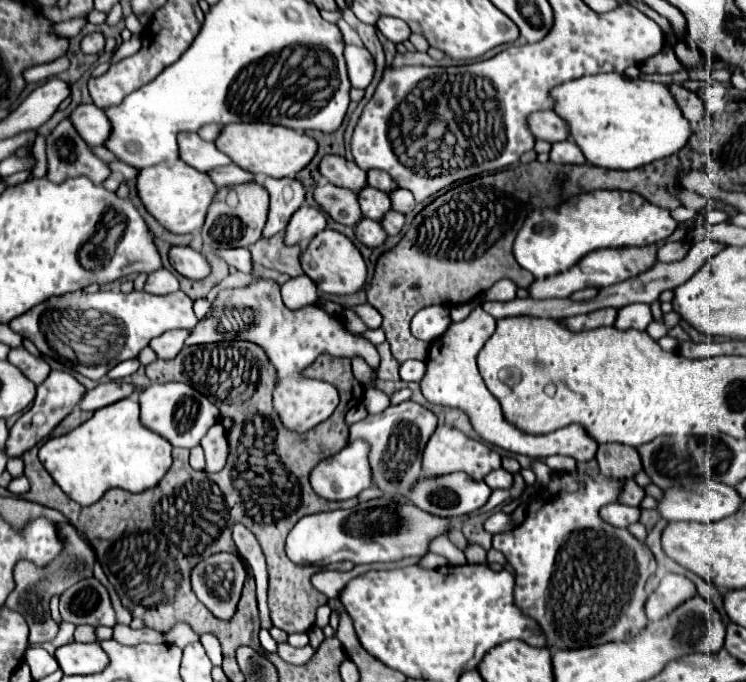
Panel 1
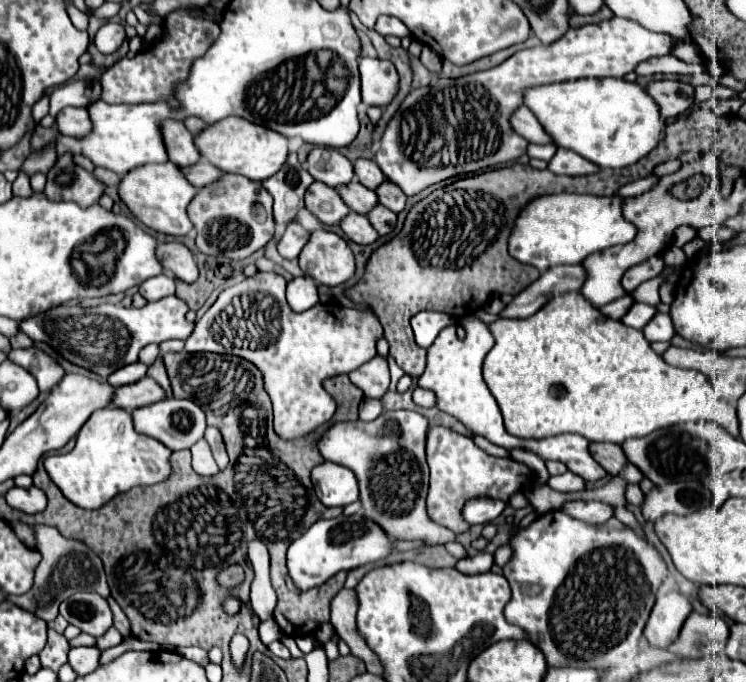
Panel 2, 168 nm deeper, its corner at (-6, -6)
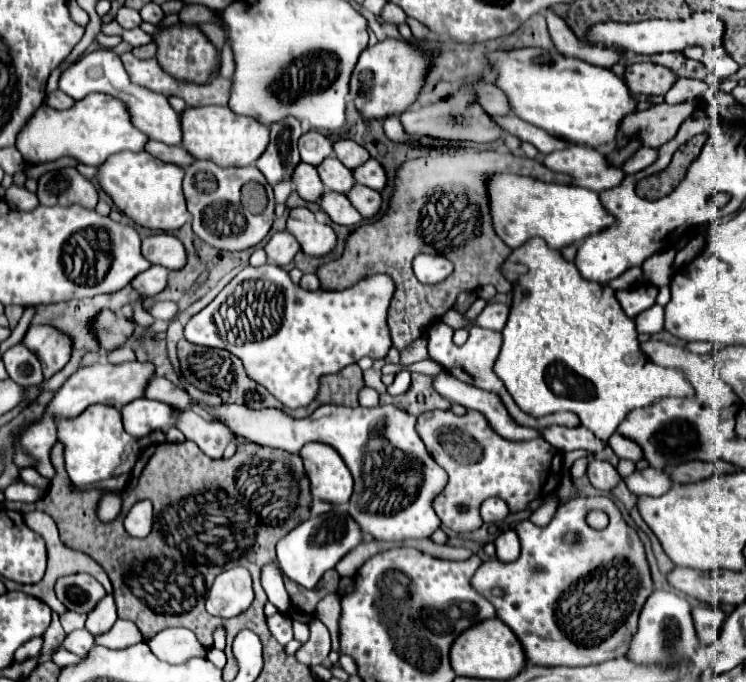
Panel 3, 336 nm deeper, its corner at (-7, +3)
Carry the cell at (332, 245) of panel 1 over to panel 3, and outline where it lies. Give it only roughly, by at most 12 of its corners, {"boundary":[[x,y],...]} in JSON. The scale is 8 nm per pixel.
{"boundary":[[306,207],[290,211],[286,229],[310,257],[336,249],[336,231]]}

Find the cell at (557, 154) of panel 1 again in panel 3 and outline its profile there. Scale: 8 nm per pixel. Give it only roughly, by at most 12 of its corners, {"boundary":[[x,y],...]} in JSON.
{"boundary":[[570,145],[548,153],[544,165],[572,175],[597,193],[626,176],[600,151]]}

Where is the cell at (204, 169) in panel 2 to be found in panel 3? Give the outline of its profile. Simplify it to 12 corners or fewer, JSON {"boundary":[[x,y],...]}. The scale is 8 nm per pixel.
{"boundary":[[148,141],[146,149],[166,163],[188,167],[196,157],[182,147]]}

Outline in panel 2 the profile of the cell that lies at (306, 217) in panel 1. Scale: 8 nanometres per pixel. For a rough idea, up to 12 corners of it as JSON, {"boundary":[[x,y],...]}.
{"boundary":[[291,222],[277,244],[283,258],[293,260],[307,244],[299,222]]}

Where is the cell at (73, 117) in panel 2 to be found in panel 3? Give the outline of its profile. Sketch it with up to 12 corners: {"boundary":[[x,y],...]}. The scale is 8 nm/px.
{"boundary":[[62,91],[48,95],[52,109],[64,111],[74,105],[74,99]]}

